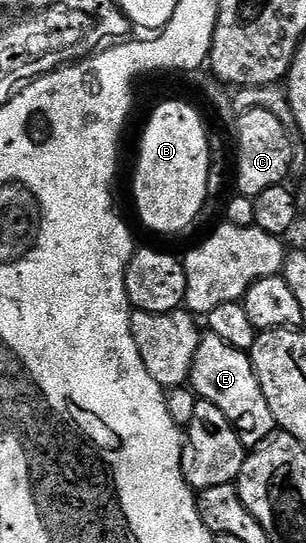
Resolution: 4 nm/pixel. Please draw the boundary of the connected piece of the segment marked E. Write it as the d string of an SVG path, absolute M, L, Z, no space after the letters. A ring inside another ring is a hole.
M205 334L198 345L198 353L194 353L190 386L199 398L210 401L210 405L218 405L218 409L226 413L226 417L236 426L245 448L259 448L273 438L277 430L276 418L266 401L266 393L262 393L262 385L254 373L249 352L234 349L234 345L226 345L222 337Z

